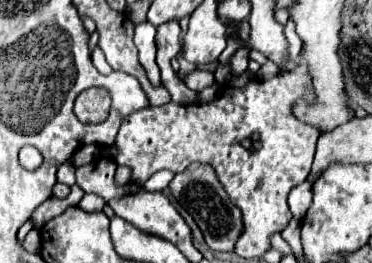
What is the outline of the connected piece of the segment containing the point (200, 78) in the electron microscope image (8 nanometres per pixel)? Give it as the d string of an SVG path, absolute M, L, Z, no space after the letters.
M193 70L189 74L183 76L183 82L187 84L187 88L195 90L195 92L201 92L203 88L211 86L215 82L213 78L213 72L205 72L205 70Z

